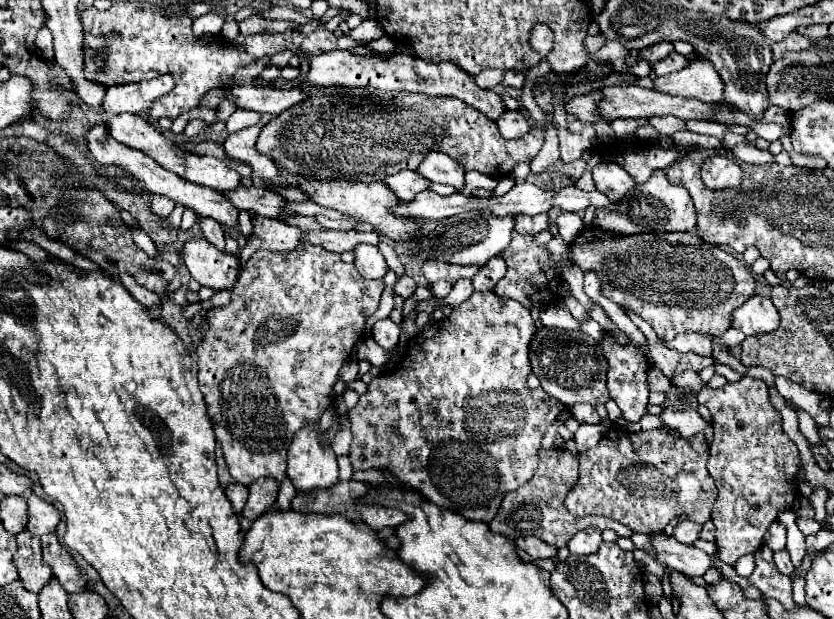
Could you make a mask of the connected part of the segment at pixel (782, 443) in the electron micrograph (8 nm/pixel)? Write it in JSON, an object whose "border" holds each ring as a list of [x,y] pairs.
{"border":[[[744,376],[738,382],[726,382],[726,386],[720,390],[712,390],[704,386],[704,390],[698,392],[698,404],[704,404],[712,412],[712,420],[714,420],[712,426],[714,442],[708,458],[708,472],[718,488],[718,498],[712,508],[718,558],[734,566],[740,556],[760,550],[764,532],[770,528],[770,524],[778,518],[780,512],[792,508],[792,496],[798,494],[796,476],[800,466],[800,454],[796,444],[788,440],[788,436],[784,436],[782,416],[772,406],[768,396],[768,386],[762,380]]]}

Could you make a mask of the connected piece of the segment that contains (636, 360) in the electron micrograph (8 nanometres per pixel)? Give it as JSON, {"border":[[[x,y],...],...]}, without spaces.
{"border":[[[610,336],[600,342],[604,346],[604,354],[608,360],[608,390],[612,400],[620,406],[624,418],[628,422],[638,422],[648,408],[648,384],[646,384],[646,372],[648,372],[648,362],[644,354],[636,346],[620,346],[612,342]]]}

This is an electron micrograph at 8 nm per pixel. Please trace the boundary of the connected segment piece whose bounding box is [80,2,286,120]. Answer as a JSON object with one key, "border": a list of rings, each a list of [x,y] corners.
{"border":[[[116,2],[104,12],[96,10],[94,6],[86,6],[80,10],[80,22],[84,30],[82,48],[86,80],[108,88],[172,74],[174,88],[152,102],[148,110],[150,120],[176,118],[190,108],[196,108],[202,96],[210,90],[230,90],[234,86],[234,74],[238,68],[286,50],[286,40],[282,34],[238,34],[234,40],[226,40],[222,36],[194,36],[194,18],[182,4],[162,8],[144,2]]]}

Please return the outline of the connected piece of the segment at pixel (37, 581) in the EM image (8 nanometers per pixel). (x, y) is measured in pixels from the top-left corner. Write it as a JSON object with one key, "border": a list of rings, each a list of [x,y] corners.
{"border":[[[24,530],[16,536],[16,542],[18,552],[14,554],[14,566],[20,574],[20,580],[24,582],[24,588],[28,588],[30,592],[40,592],[52,578],[50,566],[44,566],[42,562],[40,538]]]}

